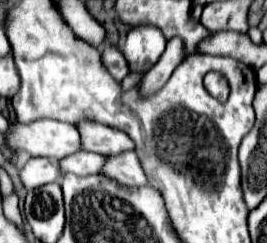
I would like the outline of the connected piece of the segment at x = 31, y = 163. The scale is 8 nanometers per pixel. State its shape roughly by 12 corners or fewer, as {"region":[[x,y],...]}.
{"region":[[28,159],[20,171],[26,189],[58,181],[56,161]]}

